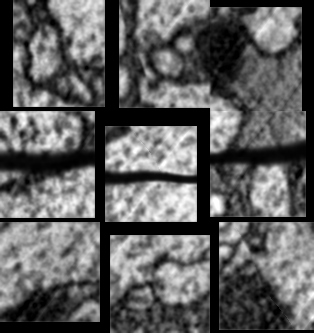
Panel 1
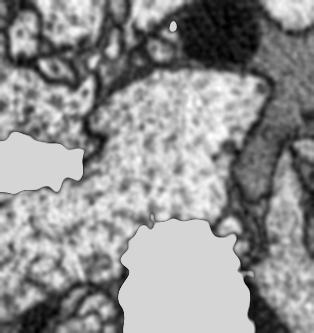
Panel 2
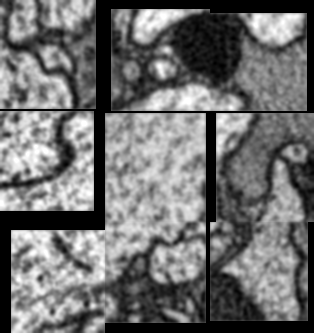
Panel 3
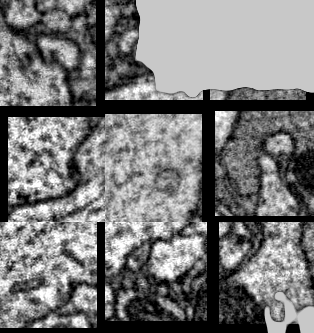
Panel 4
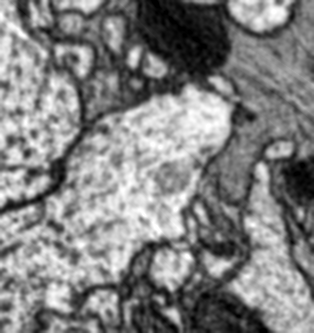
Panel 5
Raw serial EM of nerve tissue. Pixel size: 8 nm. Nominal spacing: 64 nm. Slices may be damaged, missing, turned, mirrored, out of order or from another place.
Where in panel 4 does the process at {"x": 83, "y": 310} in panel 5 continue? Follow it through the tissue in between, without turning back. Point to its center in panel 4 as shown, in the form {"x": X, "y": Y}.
{"x": 91, "y": 299}

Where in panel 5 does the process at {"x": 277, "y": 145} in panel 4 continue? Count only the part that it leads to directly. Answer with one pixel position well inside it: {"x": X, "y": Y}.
{"x": 276, "y": 151}

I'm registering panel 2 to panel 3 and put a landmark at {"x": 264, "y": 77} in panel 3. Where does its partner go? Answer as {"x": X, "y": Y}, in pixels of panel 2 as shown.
{"x": 279, "y": 59}

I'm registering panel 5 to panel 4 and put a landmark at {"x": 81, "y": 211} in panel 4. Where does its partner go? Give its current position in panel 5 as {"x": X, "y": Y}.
{"x": 71, "y": 207}

